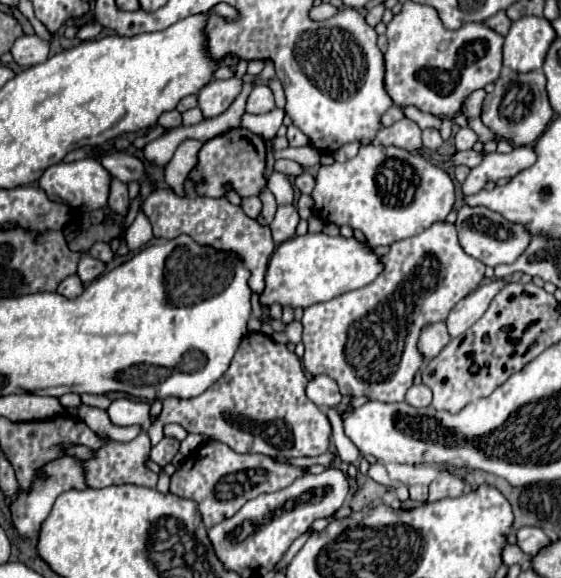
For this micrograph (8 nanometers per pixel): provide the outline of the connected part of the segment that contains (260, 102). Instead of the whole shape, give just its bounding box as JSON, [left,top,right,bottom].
[245,83,275,115]

